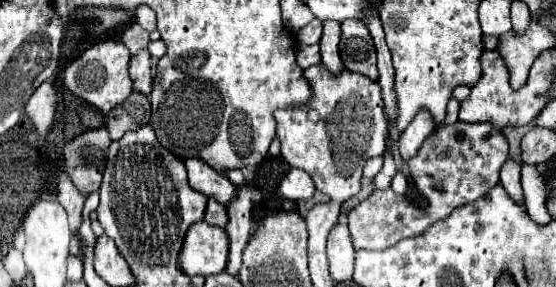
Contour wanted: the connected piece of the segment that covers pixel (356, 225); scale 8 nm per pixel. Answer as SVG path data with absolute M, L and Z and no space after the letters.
M391 188L383 192L373 192L369 198L361 202L347 214L349 216L349 232L353 238L355 248L365 248L365 250L385 250L403 238L411 238L421 234L427 226L431 226L435 220L429 218L427 210L419 210L411 202L405 200L405 196L397 196Z

